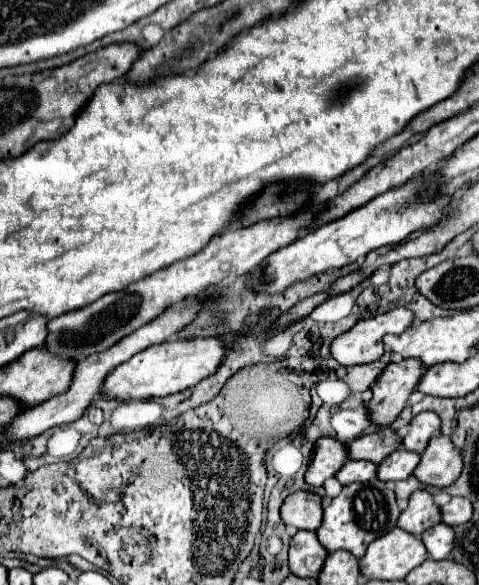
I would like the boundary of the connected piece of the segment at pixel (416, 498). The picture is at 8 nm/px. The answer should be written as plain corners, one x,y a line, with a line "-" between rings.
418,489
410,495
408,509
400,513
398,527
412,533
412,535
422,535
422,531
438,525
442,521
440,509
434,505
432,495
424,489

